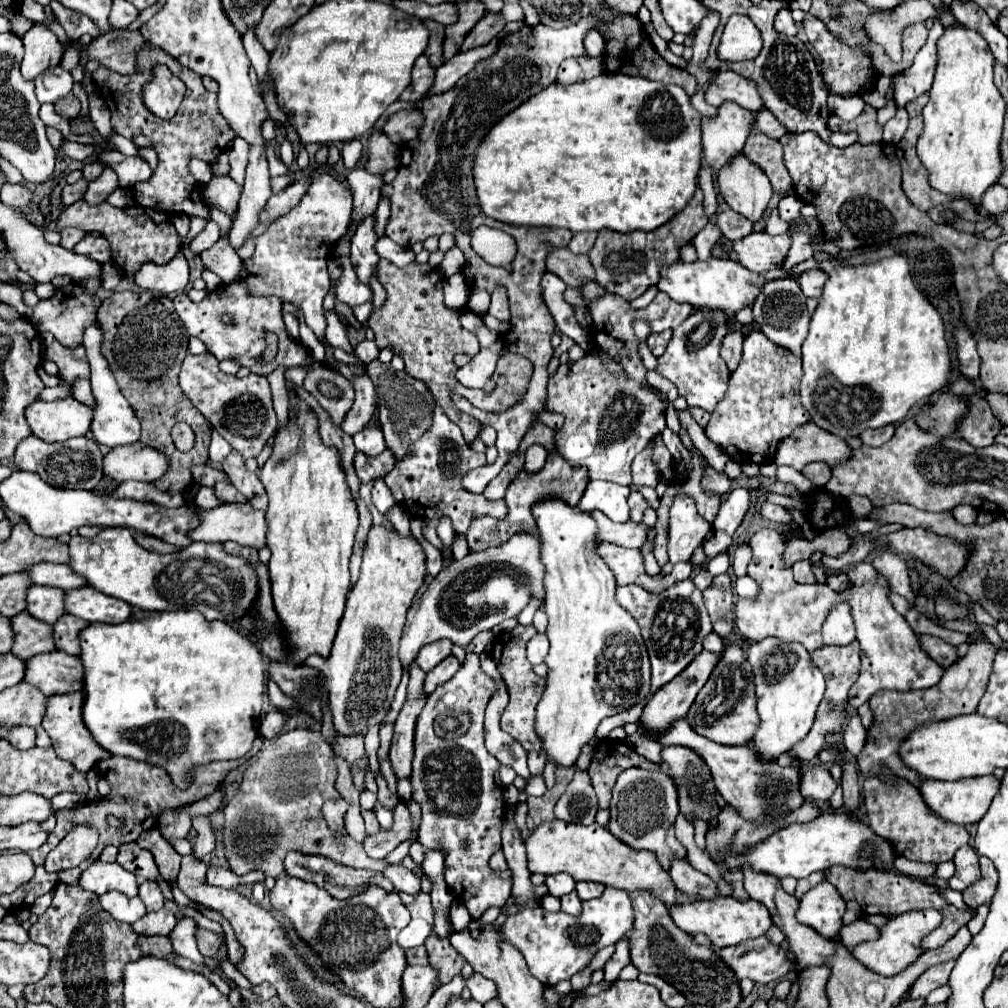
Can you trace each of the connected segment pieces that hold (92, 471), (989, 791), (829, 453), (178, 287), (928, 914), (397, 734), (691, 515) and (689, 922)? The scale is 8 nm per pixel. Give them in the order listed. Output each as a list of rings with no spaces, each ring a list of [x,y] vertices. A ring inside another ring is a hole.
[[[31,435],[15,449],[15,465],[21,471],[37,473],[47,485],[61,489],[95,489],[103,481],[103,453],[97,441],[87,437],[75,437],[63,443],[45,443]]]
[[[985,775],[985,777],[971,777],[971,779],[959,779],[959,781],[925,781],[919,789],[921,795],[925,799],[925,803],[929,805],[931,811],[935,811],[937,815],[941,815],[943,819],[957,823],[957,825],[969,825],[969,823],[977,823],[981,821],[981,817],[987,813],[991,799],[997,795],[1001,785],[1001,779],[993,777],[993,775]]]
[[[807,423],[797,427],[791,437],[781,441],[775,455],[775,463],[789,465],[801,471],[807,463],[813,461],[823,461],[827,465],[845,463],[849,461],[851,453],[851,447],[843,439],[825,433],[813,423]]]
[[[177,253],[173,261],[167,265],[141,265],[137,275],[133,277],[139,289],[159,291],[159,293],[181,293],[189,283],[189,265],[183,253]]]
[[[927,909],[927,911],[907,911],[901,913],[893,919],[887,921],[887,925],[881,927],[881,937],[877,941],[867,941],[861,943],[853,949],[853,955],[871,971],[879,973],[879,975],[897,975],[901,969],[905,969],[911,961],[917,961],[917,957],[921,957],[925,953],[925,949],[921,949],[921,941],[927,933],[931,933],[933,929],[937,929],[937,925],[941,925],[941,911],[935,909]]]
[[[411,665],[409,673],[409,687],[407,687],[407,701],[393,725],[393,741],[389,759],[393,763],[397,777],[411,777],[411,761],[413,761],[413,731],[415,721],[427,701],[427,693],[423,691],[425,671],[419,665]]]
[[[687,495],[675,497],[671,507],[671,527],[669,527],[669,559],[671,563],[689,561],[695,547],[703,543],[711,525],[697,513],[695,503]]]
[[[735,897],[701,899],[701,901],[671,907],[669,911],[671,911],[671,917],[673,917],[673,921],[679,929],[683,929],[685,933],[691,933],[691,935],[705,933],[711,939],[711,943],[719,949],[727,947],[727,945],[737,945],[745,939],[761,937],[773,925],[773,919],[771,919],[771,913],[767,911],[767,907],[763,903],[757,903],[750,898],[747,901],[737,901]],[[721,935],[725,939],[721,939]]]

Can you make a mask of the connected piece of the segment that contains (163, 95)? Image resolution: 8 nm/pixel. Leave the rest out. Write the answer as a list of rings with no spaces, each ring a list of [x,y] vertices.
[[[157,65],[153,69],[153,75],[155,79],[143,89],[143,101],[153,115],[171,119],[183,101],[185,85],[165,65]]]

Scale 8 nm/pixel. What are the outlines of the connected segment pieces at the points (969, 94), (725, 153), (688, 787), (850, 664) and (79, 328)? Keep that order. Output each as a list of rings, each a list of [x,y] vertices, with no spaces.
[[[967,27],[945,29],[943,37],[939,39],[939,61],[931,87],[931,99],[923,109],[925,129],[917,141],[917,155],[929,171],[929,185],[941,193],[969,201],[975,211],[979,211],[985,191],[995,185],[1003,173],[999,143],[1003,133],[1005,99],[993,83],[993,61],[995,57],[989,51],[989,45],[977,31]]]
[[[723,103],[715,119],[701,119],[703,157],[711,169],[723,169],[729,159],[743,151],[755,119],[757,113],[733,103]]]
[[[663,747],[663,761],[673,769],[673,779],[679,789],[679,809],[683,815],[695,815],[707,821],[719,815],[719,805],[715,803],[715,783],[707,765],[697,753],[687,747]]]
[[[857,641],[847,645],[847,647],[829,647],[829,645],[823,645],[819,649],[815,649],[811,653],[811,659],[813,663],[821,669],[821,673],[825,675],[825,681],[827,681],[827,691],[825,691],[825,697],[821,701],[821,705],[818,707],[817,719],[809,731],[809,735],[797,745],[793,747],[789,753],[795,753],[801,761],[813,761],[817,757],[817,753],[821,749],[825,748],[825,739],[829,735],[835,735],[835,733],[841,733],[845,723],[847,723],[847,693],[851,689],[851,685],[857,681],[859,677],[859,671],[861,671],[861,659],[859,659],[859,645]]]
[[[71,283],[67,287],[57,289],[57,293],[51,299],[39,301],[39,305],[35,305],[31,323],[37,331],[49,331],[61,345],[73,349],[73,347],[81,345],[83,331],[85,331],[85,327],[89,327],[95,321],[95,313],[97,313],[99,305],[101,305],[99,297],[89,297],[81,285]]]

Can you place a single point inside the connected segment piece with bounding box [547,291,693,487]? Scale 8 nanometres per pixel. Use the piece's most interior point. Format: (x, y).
(609, 418)

